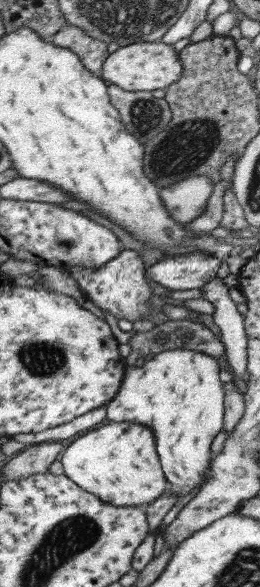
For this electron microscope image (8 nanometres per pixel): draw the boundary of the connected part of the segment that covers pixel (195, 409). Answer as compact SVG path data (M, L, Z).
M193 348L164 349L142 366L126 370L116 395L105 403L105 418L109 422L132 421L145 425L153 433L156 455L167 489L178 498L188 495L208 475L209 460L212 458L210 444L223 429L223 397L227 384L220 380L219 372L217 358L214 356L194 351Z

